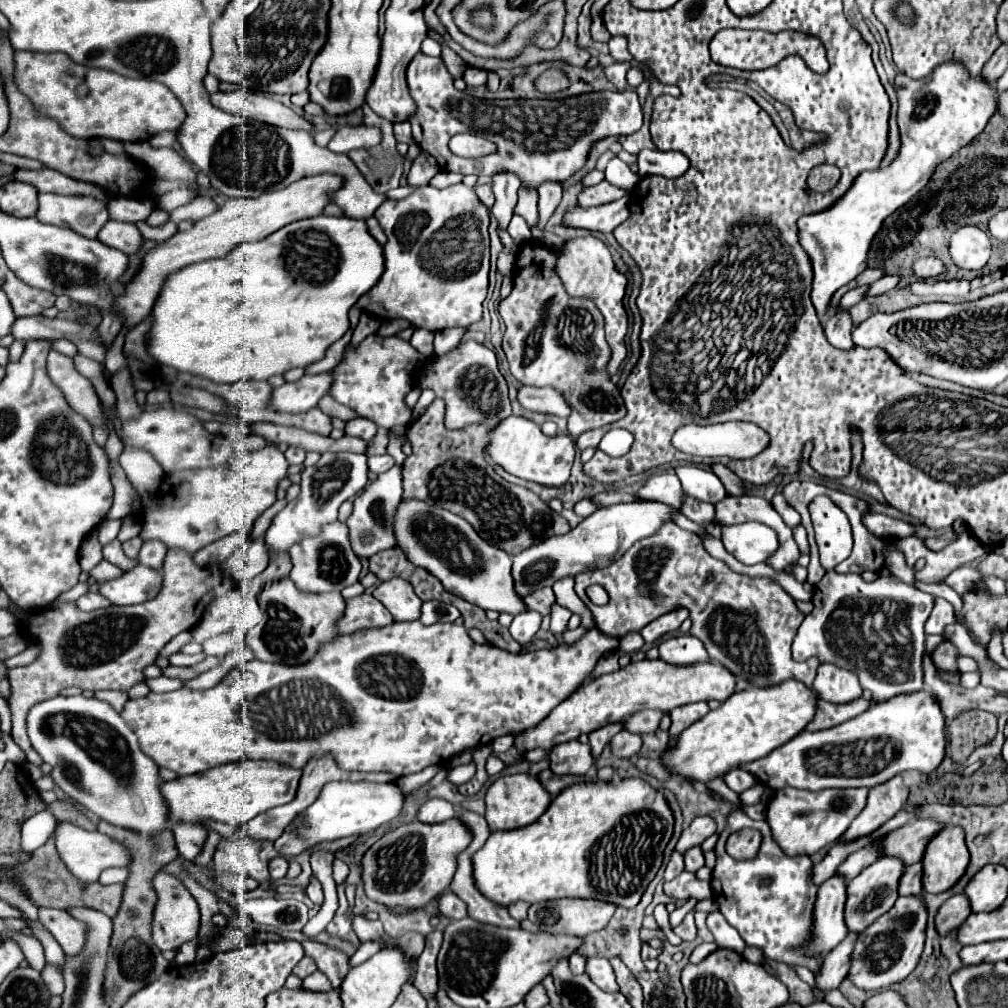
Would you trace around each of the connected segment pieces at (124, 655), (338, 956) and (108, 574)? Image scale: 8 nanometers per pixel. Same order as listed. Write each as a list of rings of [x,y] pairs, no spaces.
[[[169,549],[165,563],[163,563],[163,587],[159,591],[159,595],[151,601],[145,601],[141,605],[129,605],[129,607],[117,607],[111,605],[107,609],[101,611],[81,611],[75,603],[65,603],[65,601],[55,601],[43,609],[37,611],[27,611],[23,615],[23,619],[19,621],[21,631],[35,639],[41,653],[39,657],[25,667],[15,667],[9,669],[9,683],[11,683],[11,695],[7,699],[9,709],[11,709],[11,721],[13,721],[13,731],[11,737],[13,741],[25,751],[27,761],[33,765],[43,765],[43,759],[33,751],[29,737],[27,737],[27,727],[25,727],[25,715],[29,713],[29,709],[33,705],[37,705],[39,701],[45,701],[49,697],[57,697],[63,689],[67,687],[79,687],[79,689],[91,689],[91,691],[101,691],[101,689],[115,689],[115,691],[129,691],[135,683],[145,681],[143,669],[147,665],[153,665],[159,651],[181,631],[191,629],[193,625],[197,625],[203,609],[215,599],[215,573],[213,573],[213,565],[207,567],[199,567],[193,561],[193,555],[189,555],[187,551],[177,551],[177,549]]]
[[[303,939],[301,945],[303,945],[305,955],[311,957],[311,959],[315,959],[317,969],[319,969],[321,973],[325,973],[327,979],[331,981],[331,985],[337,989],[337,987],[341,985],[343,977],[345,977],[347,971],[349,971],[349,965],[347,965],[349,959],[347,959],[343,953],[339,953],[339,951],[327,947],[327,945],[323,945],[323,943],[317,943],[317,941],[313,941],[313,939]]]
[[[106,560],[101,561],[89,574],[97,582],[103,582],[121,576],[123,571]]]

